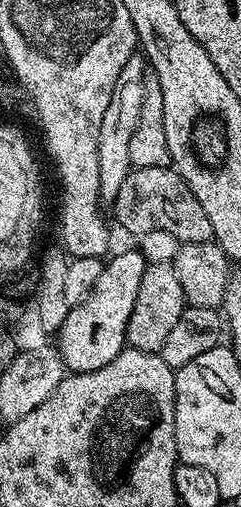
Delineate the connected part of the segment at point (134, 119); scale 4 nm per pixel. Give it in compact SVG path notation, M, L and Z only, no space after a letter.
M139 52L131 54L129 60L125 60L125 68L121 68L121 76L117 76L113 96L109 96L109 108L105 108L105 116L101 116L101 136L97 136L97 173L101 179L99 196L107 204L114 203L121 183L133 168L129 160L129 140L133 140L133 132L137 132L141 120L148 74L149 66L144 55Z

